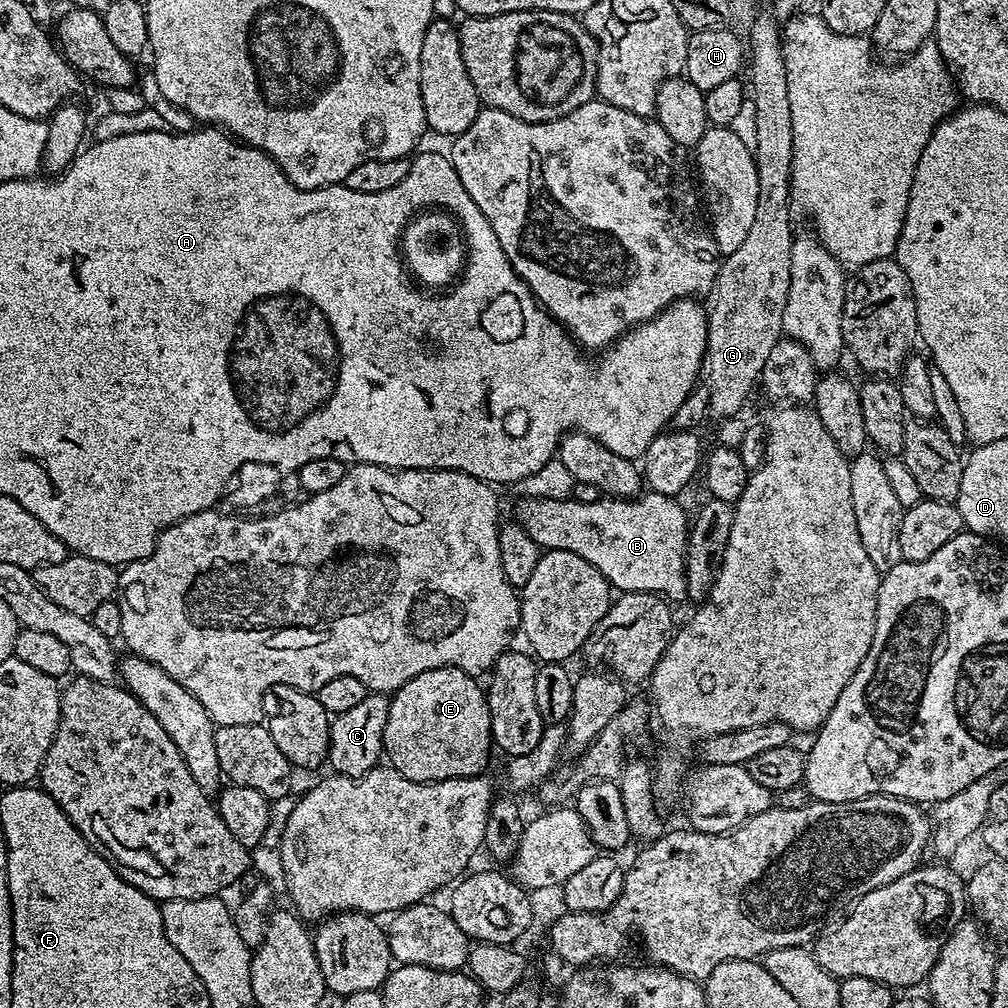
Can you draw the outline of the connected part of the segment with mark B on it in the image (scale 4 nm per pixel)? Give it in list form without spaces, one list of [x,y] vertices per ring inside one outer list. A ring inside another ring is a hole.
[[[648,490],[637,498],[601,498],[596,502],[536,497],[525,497],[519,502],[515,523],[520,524],[542,550],[570,550],[570,554],[586,558],[586,562],[598,569],[617,593],[655,592],[672,602],[687,597],[684,559],[688,556],[690,516],[684,513],[679,499]]]

